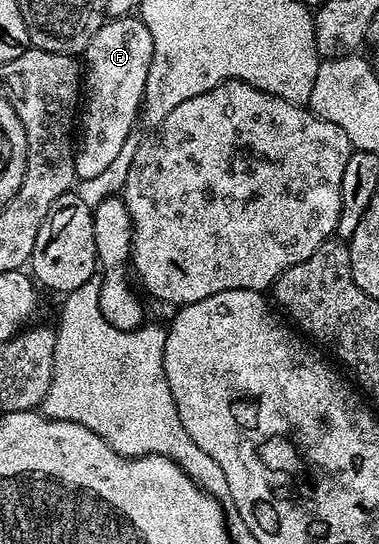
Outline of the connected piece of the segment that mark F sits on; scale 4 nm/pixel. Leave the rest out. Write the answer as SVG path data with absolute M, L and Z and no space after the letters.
M112 17L107 20L105 26L98 29L98 33L94 33L94 37L90 41L90 45L82 56L82 119L84 115L84 132L78 135L78 146L75 148L76 152L76 178L83 181L83 179L96 179L99 175L104 175L116 163L116 158L124 151L124 146L128 143L128 134L132 131L132 126L135 125L136 119L138 123L138 116L142 111L142 104L144 101L144 90L146 89L146 77L150 73L150 61L154 53L154 41L150 41L150 29L146 29L146 25L138 17Z

